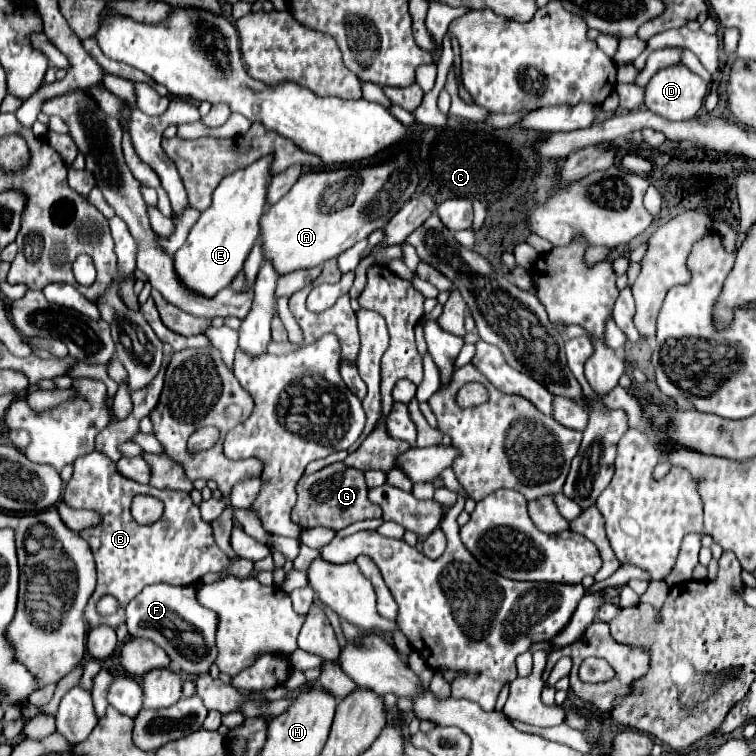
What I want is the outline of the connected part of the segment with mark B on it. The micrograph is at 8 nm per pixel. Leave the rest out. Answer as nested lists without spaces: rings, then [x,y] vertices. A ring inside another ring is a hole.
[[[94,450],[74,462],[74,474],[64,488],[62,500],[70,508],[92,508],[102,514],[102,524],[80,532],[80,536],[92,548],[98,570],[98,584],[84,612],[90,626],[108,624],[116,628],[120,622],[124,622],[124,608],[128,602],[148,584],[166,582],[188,586],[196,584],[208,572],[226,572],[230,564],[230,558],[216,546],[210,524],[200,518],[200,510],[192,502],[190,494],[184,494],[180,490],[156,490],[154,486],[132,482],[124,478],[116,470],[116,462],[112,462],[102,452]],[[138,494],[158,496],[164,502],[164,516],[158,522],[140,526],[132,518],[130,504]],[[102,596],[114,596],[118,600],[120,608],[116,614],[100,616],[96,612],[96,604]]]

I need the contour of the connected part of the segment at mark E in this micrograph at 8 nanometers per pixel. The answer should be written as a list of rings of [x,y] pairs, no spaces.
[[[272,156],[226,176],[212,196],[212,206],[204,210],[180,250],[174,254],[174,272],[178,280],[194,294],[212,298],[230,286],[242,270],[242,264],[260,234],[260,218],[266,210],[266,188],[270,182]]]

